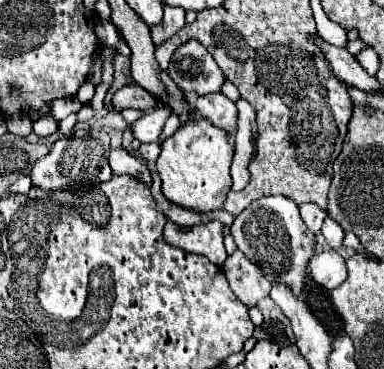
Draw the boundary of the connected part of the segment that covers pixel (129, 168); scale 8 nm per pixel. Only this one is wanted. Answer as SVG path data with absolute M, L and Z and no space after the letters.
M122 147L120 149L112 149L110 151L110 167L112 167L112 171L116 173L116 175L124 175L124 173L128 173L128 175L136 175L140 181L144 181L144 183L152 183L152 177L150 177L150 171L140 163L140 161L136 161L128 151L124 151Z

